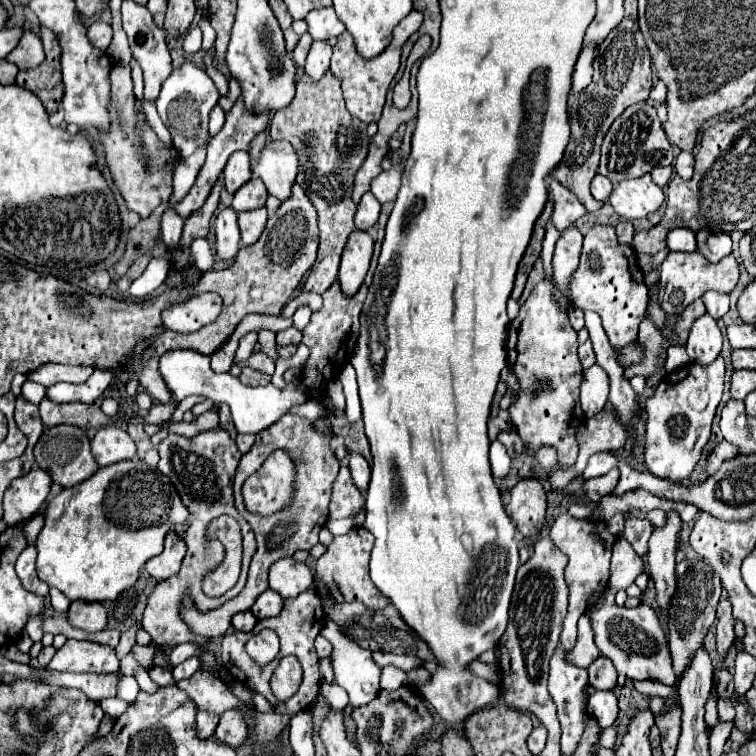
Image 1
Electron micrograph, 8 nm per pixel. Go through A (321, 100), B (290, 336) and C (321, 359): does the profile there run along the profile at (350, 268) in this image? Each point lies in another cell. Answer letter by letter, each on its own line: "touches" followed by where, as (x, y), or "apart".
A: touches (341, 253)
B: apart
C: touches (344, 292)

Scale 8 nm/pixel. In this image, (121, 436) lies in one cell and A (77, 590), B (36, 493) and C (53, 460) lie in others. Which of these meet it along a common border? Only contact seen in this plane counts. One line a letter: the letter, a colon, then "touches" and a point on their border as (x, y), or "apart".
A: touches (118, 461)
B: apart
C: touches (92, 454)

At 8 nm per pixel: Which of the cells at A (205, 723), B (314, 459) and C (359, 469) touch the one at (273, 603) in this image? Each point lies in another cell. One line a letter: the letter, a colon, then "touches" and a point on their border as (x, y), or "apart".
A: apart
B: touches (256, 598)
C: apart

